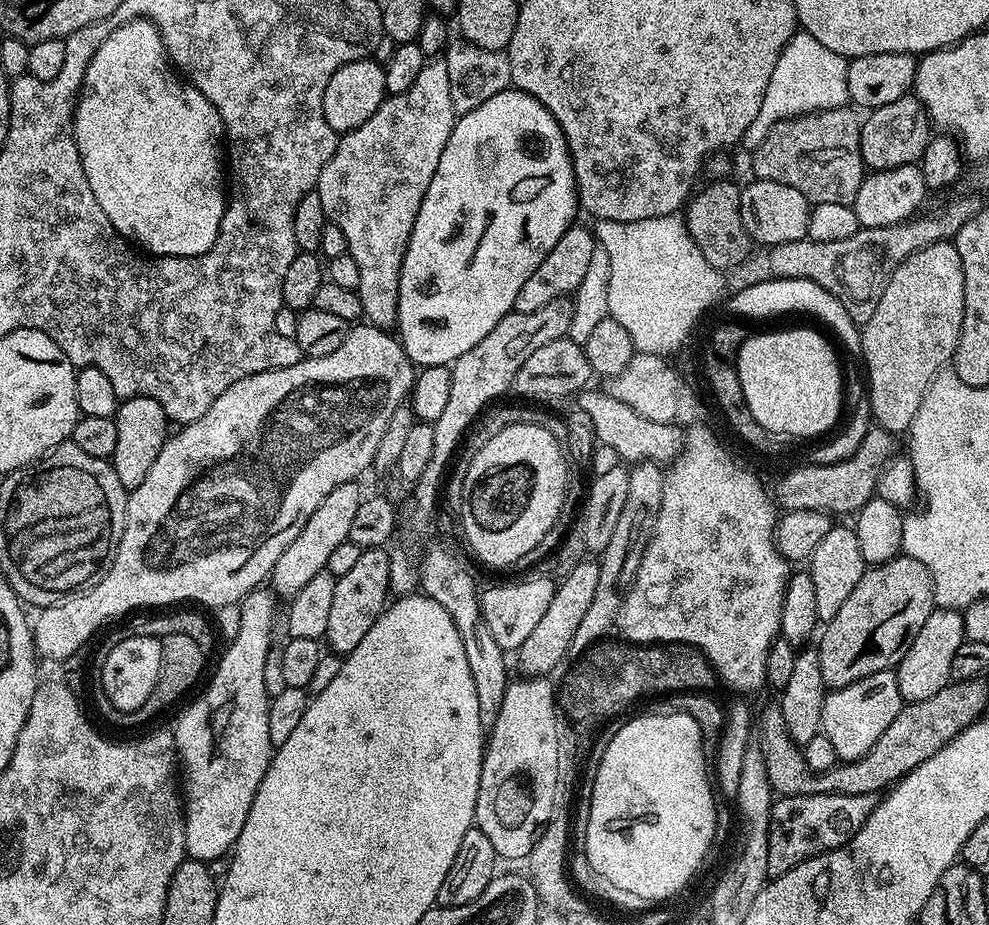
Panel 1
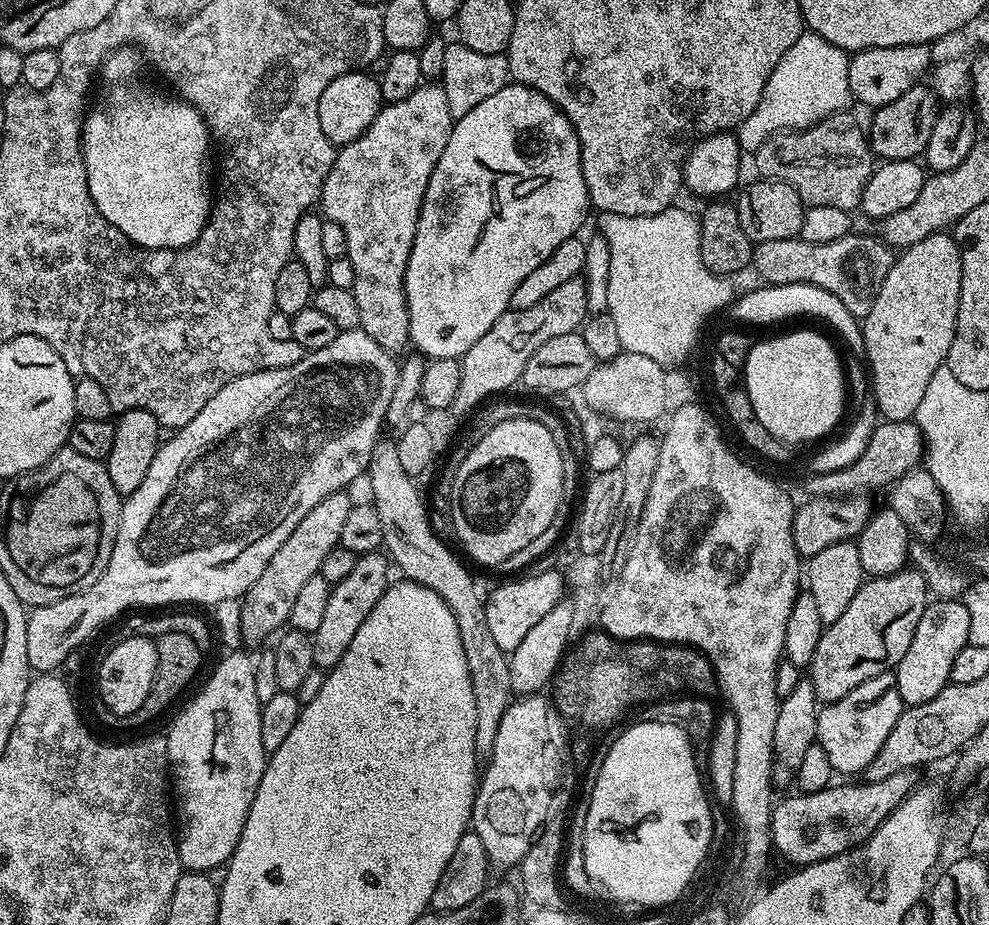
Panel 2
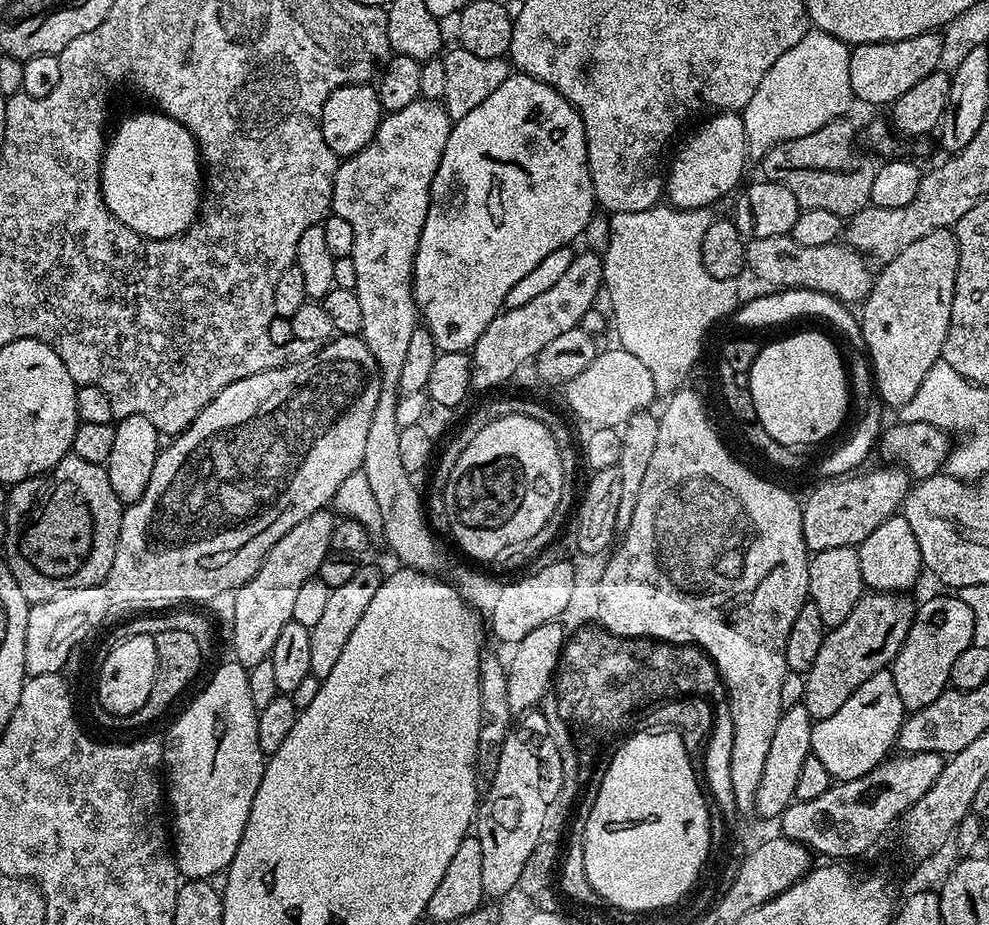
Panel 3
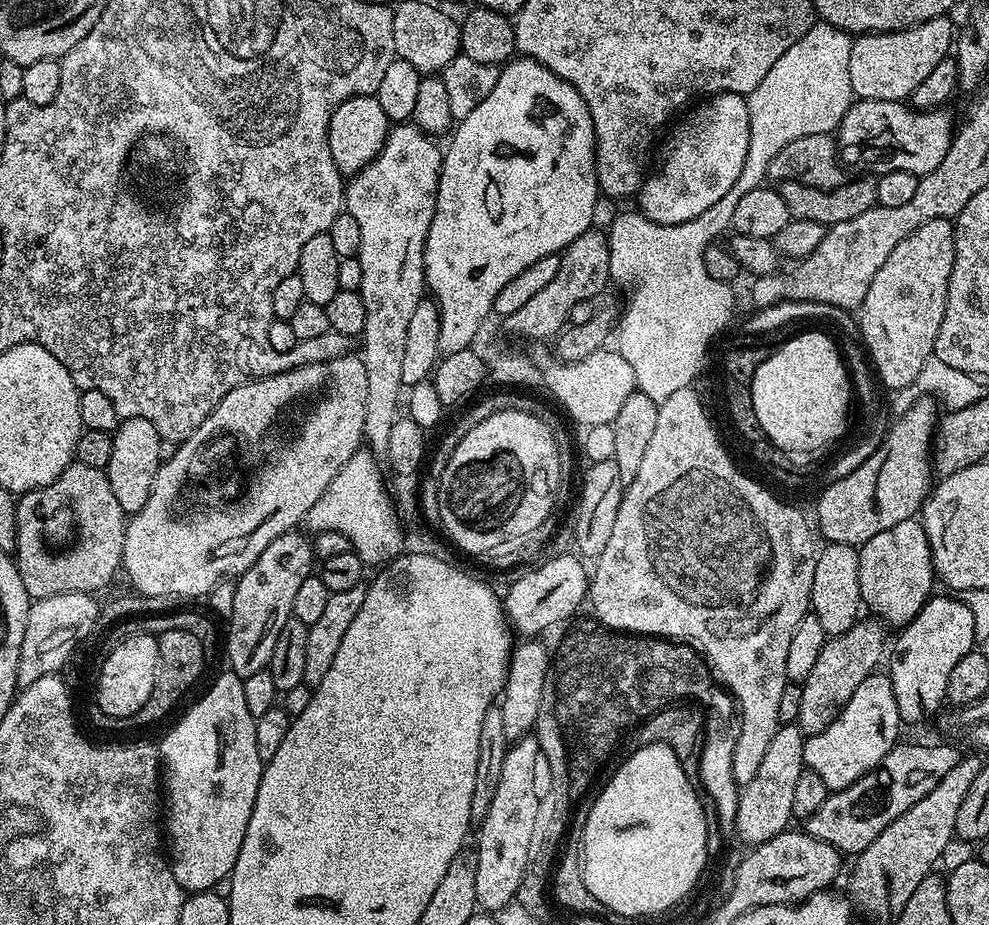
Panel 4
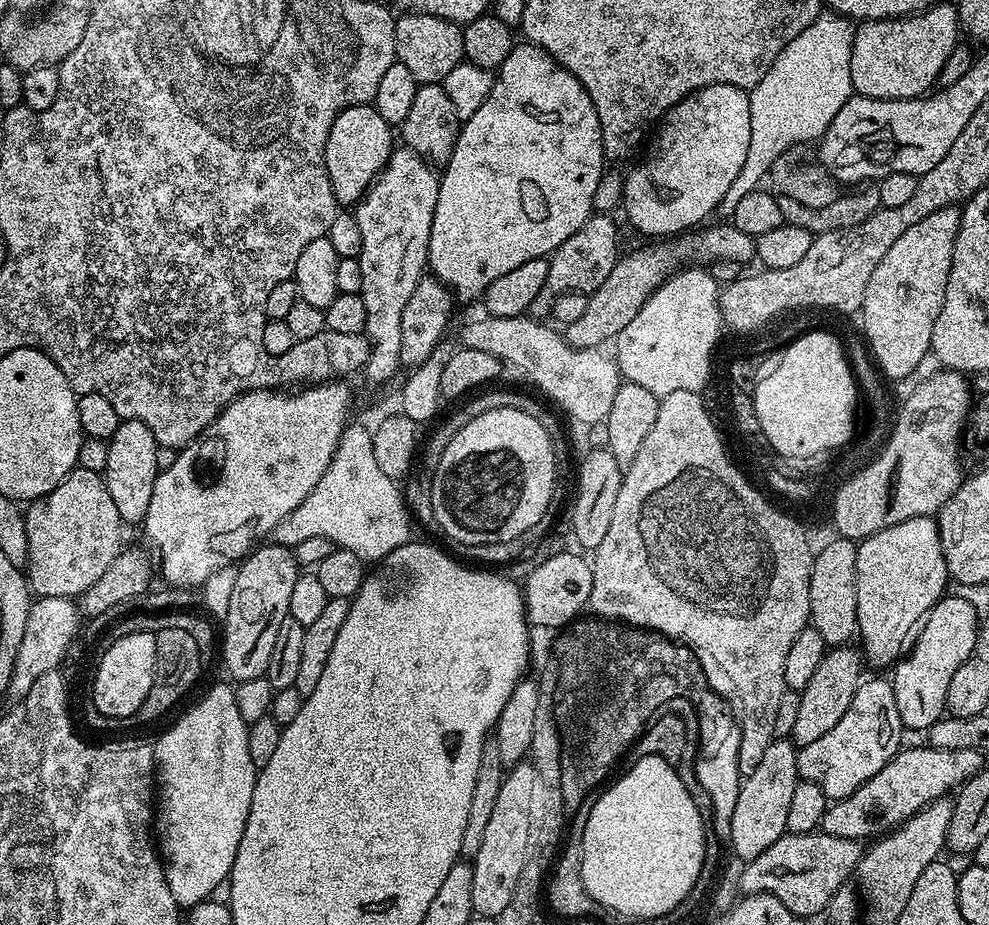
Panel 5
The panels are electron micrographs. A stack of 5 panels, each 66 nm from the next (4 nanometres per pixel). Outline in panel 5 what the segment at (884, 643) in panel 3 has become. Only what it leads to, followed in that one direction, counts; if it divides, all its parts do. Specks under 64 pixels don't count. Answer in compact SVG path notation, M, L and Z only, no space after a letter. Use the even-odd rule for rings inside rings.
M832 646L825 651L822 662L818 662L818 670L810 677L810 682L806 682L804 689L799 692L798 715L790 737L797 749L810 746L810 742L822 738L822 734L828 733L841 720L842 714L846 714L854 694L862 683L860 671L863 668L866 668L865 661L861 653L857 649L855 652L852 646Z

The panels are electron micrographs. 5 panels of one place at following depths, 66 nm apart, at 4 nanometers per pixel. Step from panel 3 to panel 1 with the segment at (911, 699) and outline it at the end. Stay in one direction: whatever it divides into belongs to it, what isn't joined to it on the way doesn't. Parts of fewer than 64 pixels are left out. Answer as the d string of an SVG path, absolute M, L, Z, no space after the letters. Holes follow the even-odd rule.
M933 608L914 642L910 642L910 650L906 650L902 662L894 669L900 697L906 702L934 698L934 694L938 694L938 690L945 688L952 680L954 654L958 654L958 646L962 646L964 641L963 615L955 608Z

